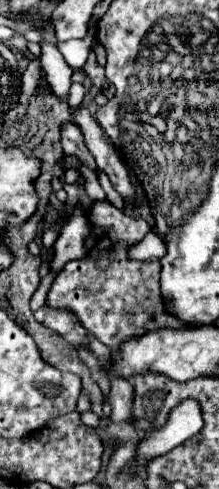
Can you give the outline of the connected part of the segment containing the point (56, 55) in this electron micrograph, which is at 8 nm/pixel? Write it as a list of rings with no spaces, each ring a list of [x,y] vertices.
[[[45,26],[43,34],[43,42],[41,42],[41,66],[47,74],[47,80],[53,88],[53,92],[57,92],[61,98],[67,98],[69,94],[69,86],[71,86],[71,66],[65,62],[65,58],[61,56],[61,52],[55,48],[55,34],[51,26]]]

